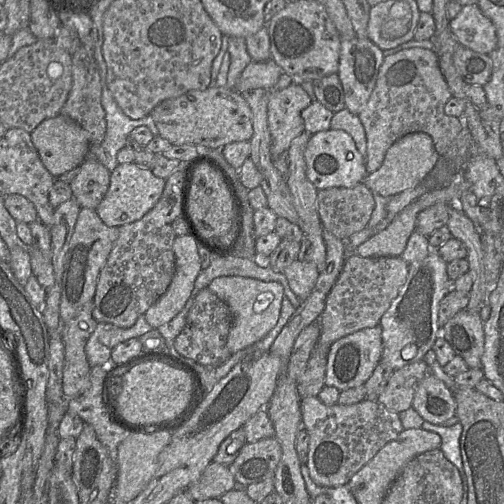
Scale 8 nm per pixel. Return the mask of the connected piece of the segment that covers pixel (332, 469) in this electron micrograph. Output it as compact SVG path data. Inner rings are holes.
M318 396L302 399L303 426L310 435L308 468L312 479L325 487L348 484L352 476L387 443L404 430L399 413L377 400L364 399L351 405L324 404Z

